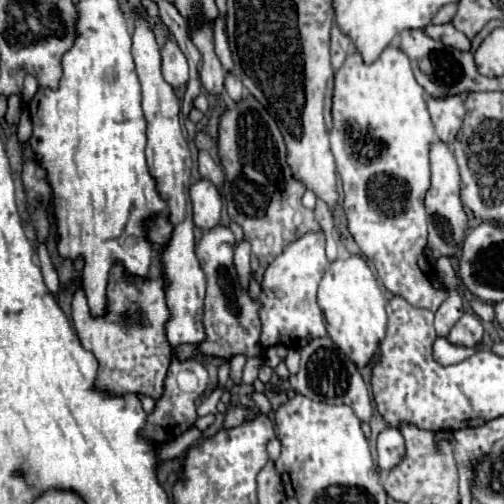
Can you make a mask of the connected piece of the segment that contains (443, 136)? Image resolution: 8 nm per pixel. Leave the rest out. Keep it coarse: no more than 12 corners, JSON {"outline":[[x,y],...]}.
{"outline":[[460,94],[428,96],[438,138],[452,144],[466,114]]}

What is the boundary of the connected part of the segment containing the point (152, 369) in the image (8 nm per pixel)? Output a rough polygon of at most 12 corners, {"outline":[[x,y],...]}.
{"outline":[[156,258],[146,280],[112,268],[108,312],[72,300],[96,390],[160,398],[170,346]]}

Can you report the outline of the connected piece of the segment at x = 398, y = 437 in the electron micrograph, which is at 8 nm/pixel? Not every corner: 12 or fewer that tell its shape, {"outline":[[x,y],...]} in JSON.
{"outline":[[396,428],[378,436],[378,466],[386,472],[404,458],[404,436]]}

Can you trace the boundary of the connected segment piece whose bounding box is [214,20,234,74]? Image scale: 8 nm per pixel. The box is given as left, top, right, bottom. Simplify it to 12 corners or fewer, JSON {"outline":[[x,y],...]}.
{"outline":[[216,20],[214,50],[224,72],[234,68],[232,52],[224,36],[224,22]]}

